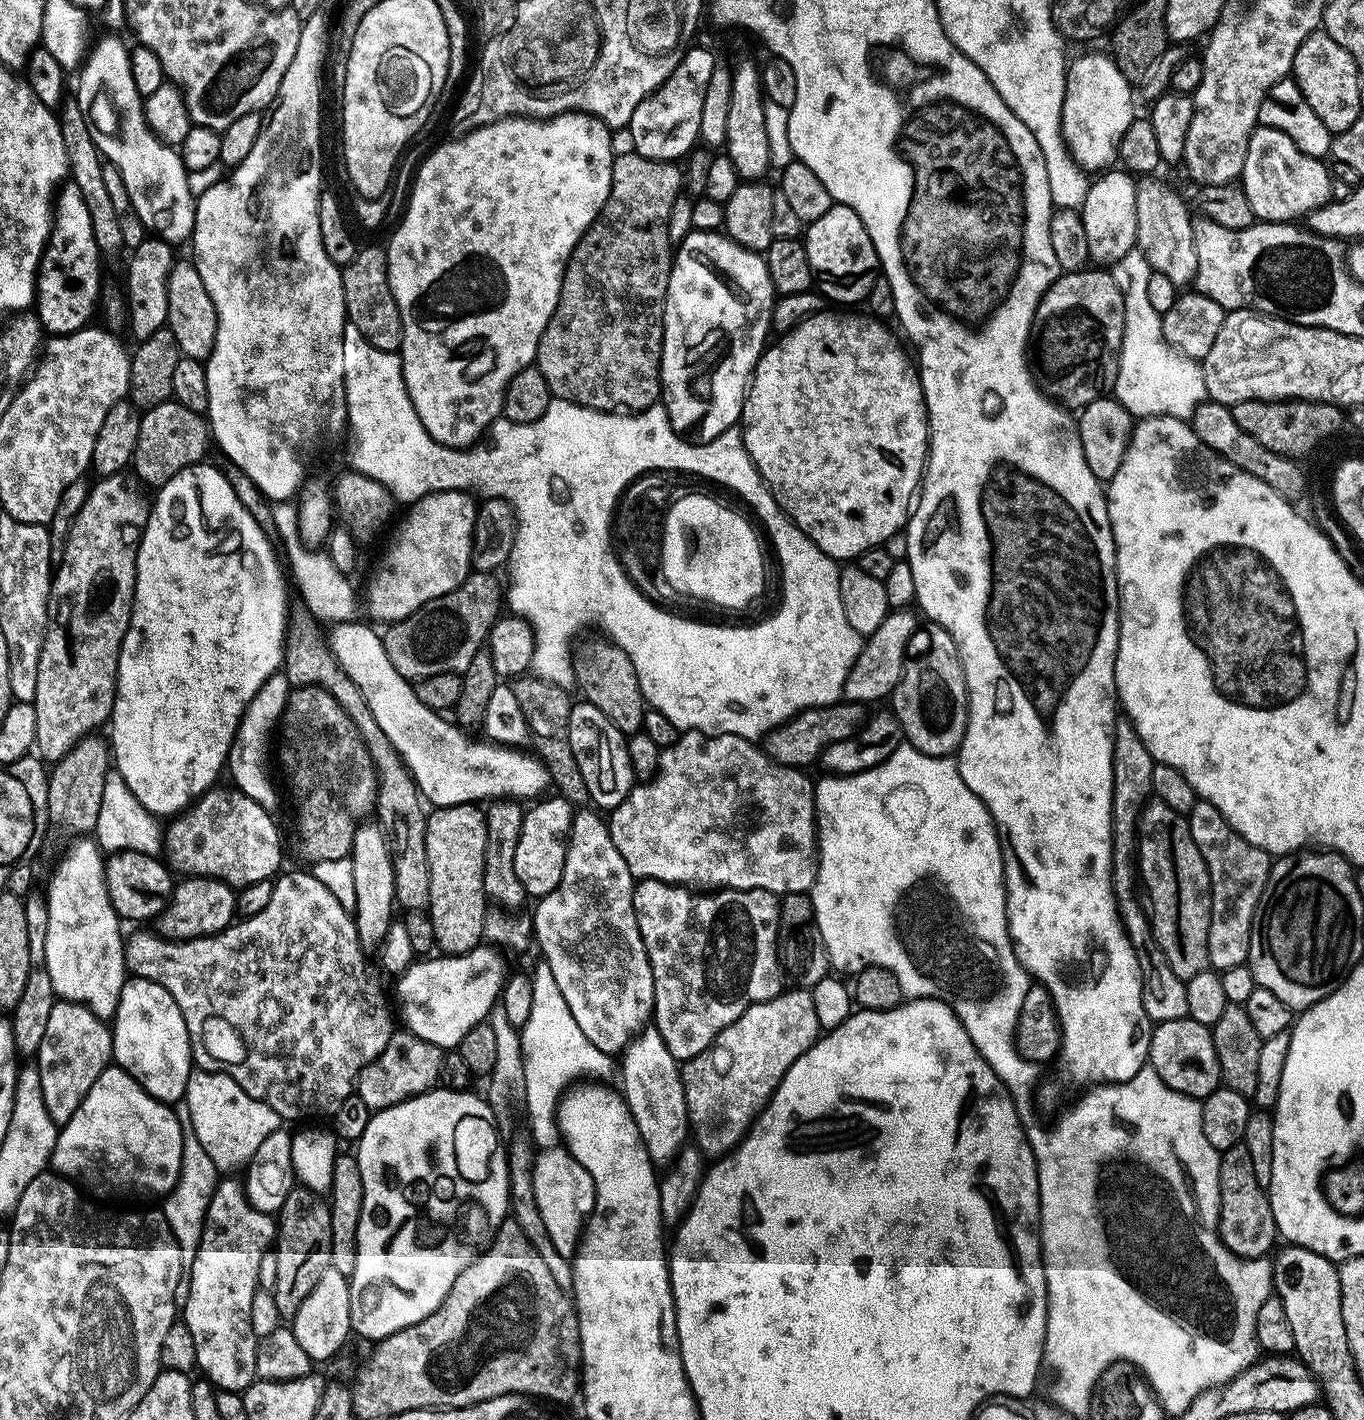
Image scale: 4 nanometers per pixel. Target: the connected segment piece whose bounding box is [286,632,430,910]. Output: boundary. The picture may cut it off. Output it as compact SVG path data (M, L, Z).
M300 632L296 637L289 639L286 644L286 675L288 683L292 688L302 688L311 686L321 688L326 691L336 700L338 706L342 708L352 720L352 725L360 734L365 742L365 748L369 751L370 758L374 758L374 766L378 778L378 803L379 807L375 815L381 821L384 820L401 820L404 823L404 841L400 844L400 853L395 853L392 861L392 869L394 870L394 886L396 887L395 903L401 904L401 909L407 910L410 908L427 909L428 899L430 898L430 866L426 858L426 808L422 803L422 797L417 791L417 786L412 778L408 768L404 765L404 760L398 753L396 747L390 742L390 738L386 738L386 734L382 734L382 726L378 726L378 722L374 722L374 714L370 714L370 706L366 706L366 698L362 698L360 688L354 686L354 682L349 678L343 670L340 669L340 664L336 661L336 657L329 645L324 644L312 632Z

